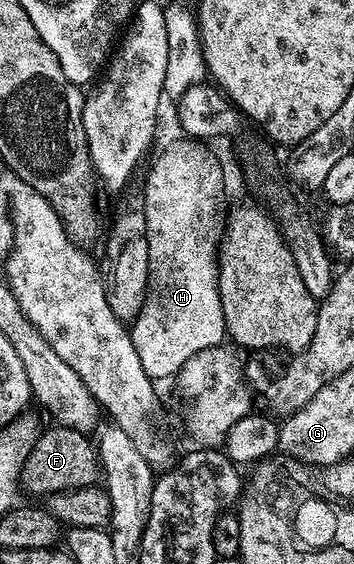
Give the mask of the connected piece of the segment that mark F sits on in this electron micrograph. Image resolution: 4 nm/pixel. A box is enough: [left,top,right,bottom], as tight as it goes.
[19,424,101,494]

